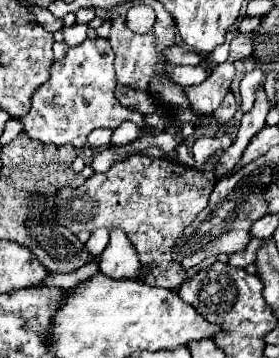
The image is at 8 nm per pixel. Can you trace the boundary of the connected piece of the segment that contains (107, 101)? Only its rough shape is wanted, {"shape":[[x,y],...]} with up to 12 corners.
{"shape":[[101,37],[51,65],[21,119],[41,143],[87,145],[143,115],[117,103]]}

